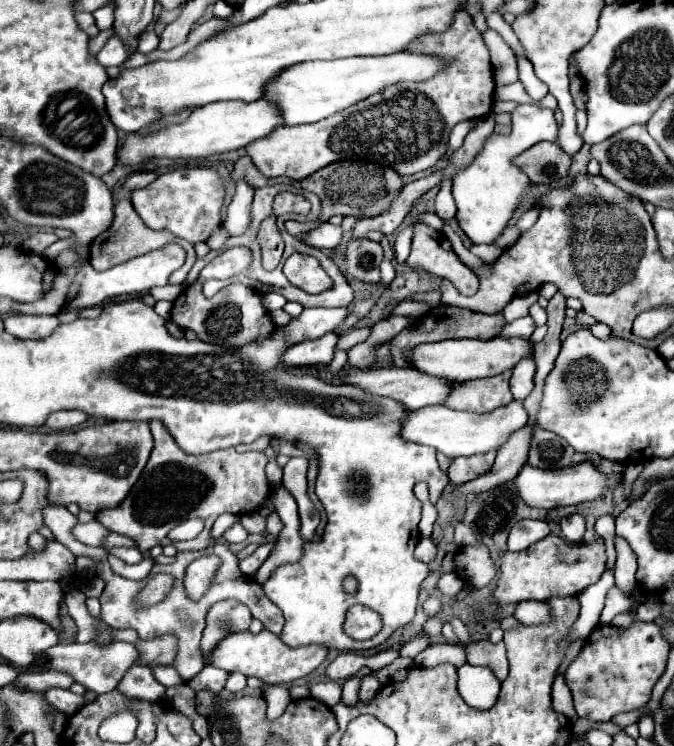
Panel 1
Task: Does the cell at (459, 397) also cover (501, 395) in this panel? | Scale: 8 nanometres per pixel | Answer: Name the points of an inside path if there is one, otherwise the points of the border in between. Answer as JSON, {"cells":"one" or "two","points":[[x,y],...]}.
{"cells":"one","points":[[480,389]]}

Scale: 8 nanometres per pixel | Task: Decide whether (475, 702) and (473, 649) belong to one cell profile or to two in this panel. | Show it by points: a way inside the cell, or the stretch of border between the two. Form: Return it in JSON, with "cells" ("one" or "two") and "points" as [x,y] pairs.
{"cells":"two","points":[[466,663],[471,664],[471,666],[488,667],[490,670],[492,670],[494,676],[496,676],[496,678],[498,678],[498,680],[501,683]]}

